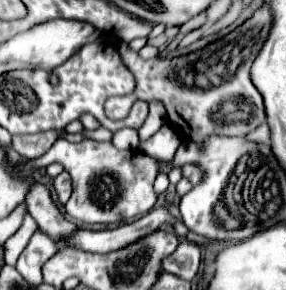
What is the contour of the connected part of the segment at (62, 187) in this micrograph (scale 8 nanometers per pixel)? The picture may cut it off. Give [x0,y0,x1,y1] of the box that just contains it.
[54,172,72,202]

